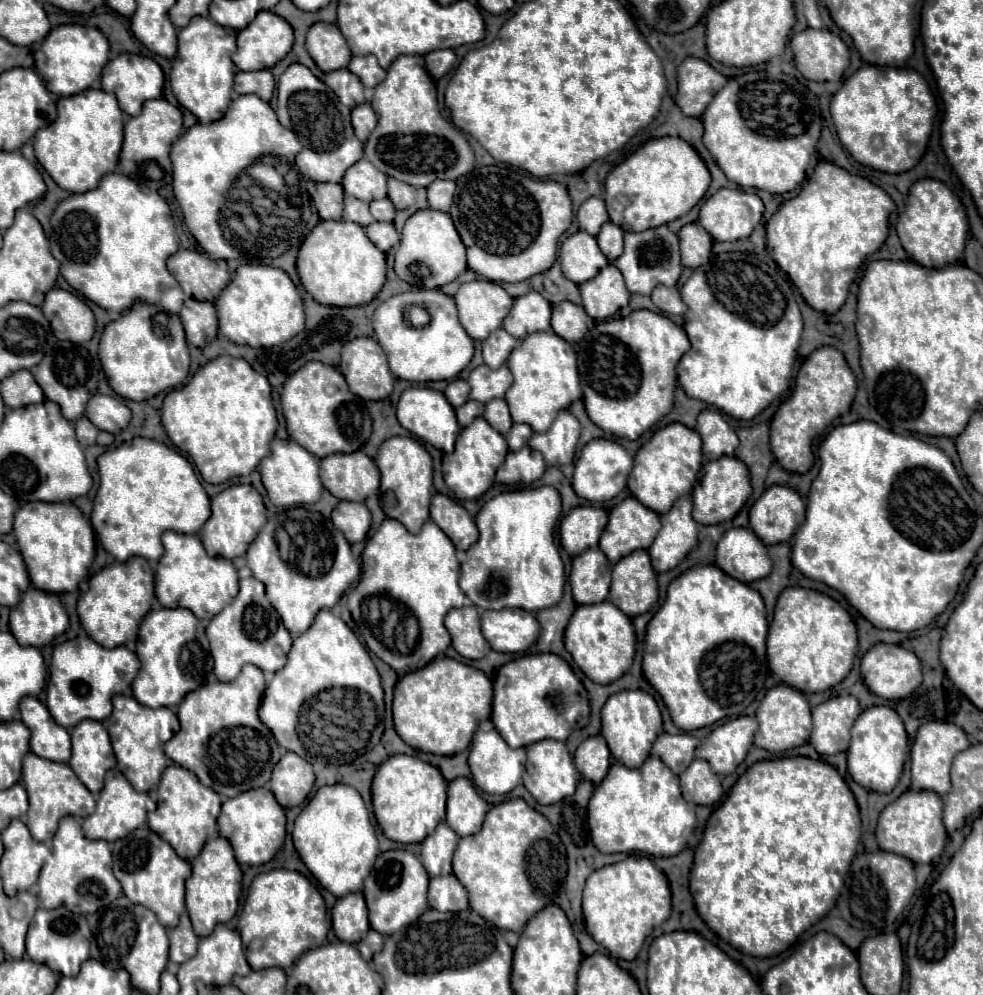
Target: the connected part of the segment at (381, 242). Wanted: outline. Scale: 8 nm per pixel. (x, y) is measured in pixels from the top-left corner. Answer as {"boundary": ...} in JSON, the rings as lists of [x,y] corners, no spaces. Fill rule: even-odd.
{"boundary":[[[371,223],[367,227],[367,237],[385,253],[399,243],[399,233],[395,231],[393,223]]]}

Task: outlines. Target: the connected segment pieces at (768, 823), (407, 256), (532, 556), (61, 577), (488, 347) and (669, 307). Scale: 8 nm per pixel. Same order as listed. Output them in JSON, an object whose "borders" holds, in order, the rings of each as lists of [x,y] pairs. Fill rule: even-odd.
{"borders":[[[[785,757],[785,759],[759,761],[737,779],[737,783],[733,785],[725,803],[721,803],[721,807],[711,813],[711,817],[705,825],[705,833],[695,851],[695,863],[691,869],[691,895],[695,901],[697,913],[711,931],[715,931],[723,941],[727,941],[737,951],[741,951],[745,955],[753,955],[753,957],[775,957],[775,955],[783,953],[789,945],[793,945],[795,939],[803,931],[807,931],[811,925],[815,925],[819,919],[823,919],[827,915],[827,911],[835,905],[839,891],[843,887],[843,877],[847,875],[851,861],[855,857],[859,837],[861,837],[861,817],[859,817],[855,797],[835,767],[831,767],[825,761],[813,761],[809,757]]],[[[421,209],[407,219],[401,231],[399,249],[395,253],[395,273],[399,275],[399,279],[407,281],[413,287],[437,289],[441,285],[455,281],[465,269],[467,269],[465,247],[447,213],[435,209]],[[421,267],[425,267],[429,273],[423,275],[419,271]]],[[[545,485],[537,489],[521,489],[521,491],[507,491],[483,505],[477,513],[475,523],[479,527],[479,541],[467,549],[471,559],[477,559],[479,565],[471,567],[469,563],[461,565],[459,587],[461,591],[475,603],[479,609],[525,609],[525,611],[539,611],[559,603],[563,595],[565,583],[565,569],[559,557],[559,547],[555,543],[555,523],[561,513],[561,497],[559,493]]],[[[27,503],[15,513],[15,525],[12,530],[19,551],[23,555],[29,581],[35,589],[47,591],[47,593],[67,593],[67,591],[77,591],[77,585],[83,581],[87,575],[93,555],[95,555],[95,535],[89,525],[89,521],[83,517],[83,513],[73,505],[73,503]]],[[[505,329],[493,331],[483,341],[485,365],[489,365],[491,369],[499,369],[501,365],[505,365],[505,361],[509,359],[509,353],[515,349],[515,345],[517,345],[517,339],[511,337]]],[[[655,287],[651,293],[651,301],[655,303],[655,307],[667,315],[681,315],[685,313],[685,303],[681,301],[681,295],[677,289],[669,289],[669,287]]]]}

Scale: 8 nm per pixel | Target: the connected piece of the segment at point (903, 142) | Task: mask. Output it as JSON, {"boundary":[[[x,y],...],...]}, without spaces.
{"boundary":[[[863,65],[831,99],[831,117],[843,147],[861,165],[883,173],[905,173],[919,163],[935,113],[937,107],[929,87],[913,69]]]}

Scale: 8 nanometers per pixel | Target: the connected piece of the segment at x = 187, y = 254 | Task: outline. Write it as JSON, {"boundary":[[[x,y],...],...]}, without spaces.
{"boundary":[[[177,251],[167,259],[167,269],[175,275],[187,297],[215,301],[229,283],[225,261],[211,261],[197,251]]]}

